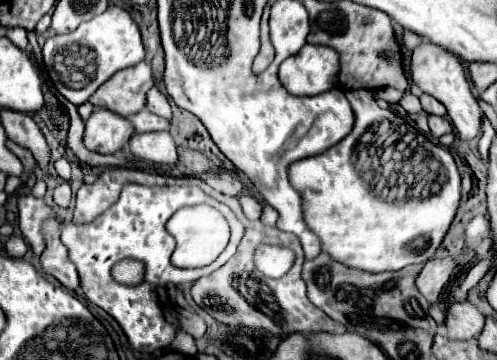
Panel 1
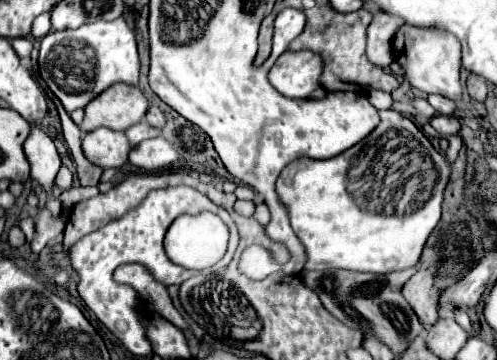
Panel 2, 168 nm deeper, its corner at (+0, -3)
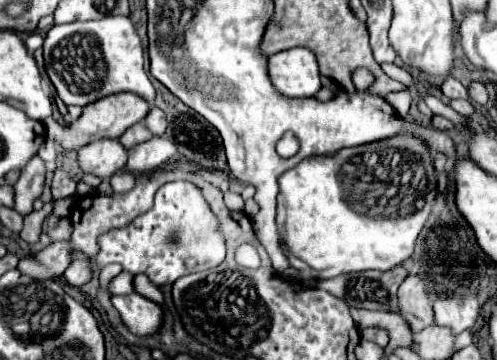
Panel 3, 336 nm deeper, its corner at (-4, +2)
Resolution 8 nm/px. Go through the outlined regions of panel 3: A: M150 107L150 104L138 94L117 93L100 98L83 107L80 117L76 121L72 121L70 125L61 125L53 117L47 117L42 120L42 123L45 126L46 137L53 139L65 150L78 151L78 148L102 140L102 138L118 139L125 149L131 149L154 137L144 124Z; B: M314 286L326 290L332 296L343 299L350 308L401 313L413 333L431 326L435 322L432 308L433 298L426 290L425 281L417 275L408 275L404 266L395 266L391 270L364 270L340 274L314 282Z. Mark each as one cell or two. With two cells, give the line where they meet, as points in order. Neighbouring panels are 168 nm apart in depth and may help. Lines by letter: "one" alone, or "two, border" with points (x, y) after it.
A: two, border (143, 121), (141, 120), (131, 125), (117, 138)
B: two, border (408, 275), (397, 288), (397, 301), (400, 312)

